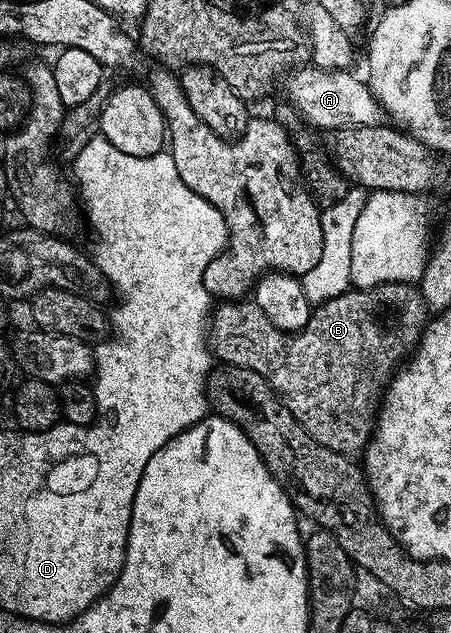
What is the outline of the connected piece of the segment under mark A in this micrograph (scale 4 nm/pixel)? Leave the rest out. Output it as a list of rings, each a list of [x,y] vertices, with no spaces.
[[[302,66],[284,77],[286,96],[284,99],[297,109],[297,113],[306,124],[317,130],[362,128],[381,124],[383,120],[381,103],[373,96],[368,83],[364,79],[356,80],[352,74],[353,72],[349,70],[322,71],[314,66]]]

